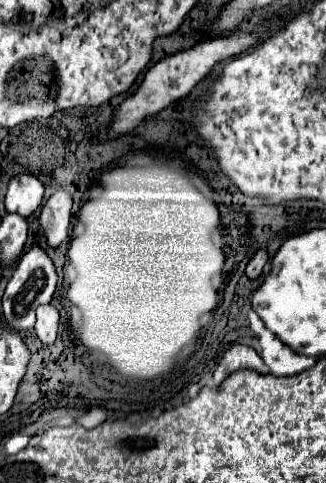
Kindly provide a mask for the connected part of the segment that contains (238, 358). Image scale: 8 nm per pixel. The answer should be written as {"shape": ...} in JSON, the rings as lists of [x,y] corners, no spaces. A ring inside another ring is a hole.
{"shape":[[[235,343],[223,355],[219,367],[215,369],[213,379],[215,379],[215,383],[223,383],[223,379],[227,375],[231,375],[233,371],[239,371],[239,369],[253,369],[257,373],[267,373],[267,365],[263,363],[263,359],[257,355],[255,349]]]}

